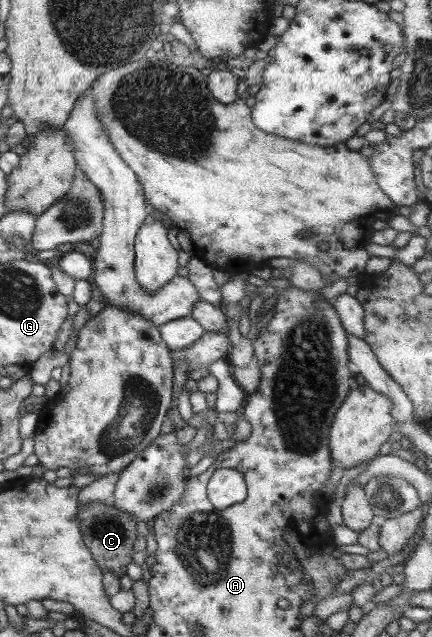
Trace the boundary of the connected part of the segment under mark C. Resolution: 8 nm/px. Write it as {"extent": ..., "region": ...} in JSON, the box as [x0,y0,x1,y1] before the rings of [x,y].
{"extent":[76,501,136,579],"region":[[[109,501],[100,504],[100,502],[86,502],[78,504],[76,512],[78,527],[80,527],[80,536],[86,548],[91,552],[92,558],[103,574],[112,575],[115,579],[121,578],[126,574],[126,564],[132,561],[132,544],[136,540],[136,523],[124,512],[118,511]]]}

